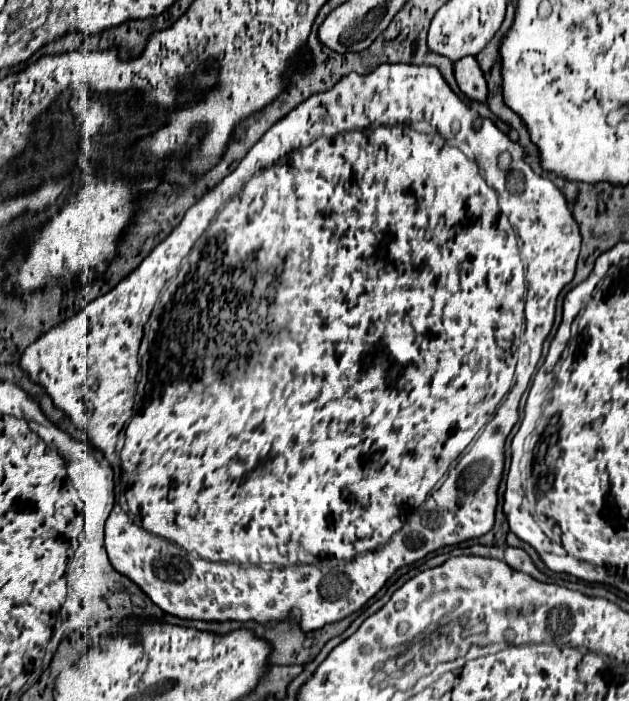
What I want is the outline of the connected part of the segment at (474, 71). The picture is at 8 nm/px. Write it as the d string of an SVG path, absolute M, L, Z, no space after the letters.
M464 57L460 61L454 63L454 77L456 77L456 83L460 87L460 91L474 99L474 101L486 101L486 79L476 63L474 57Z

